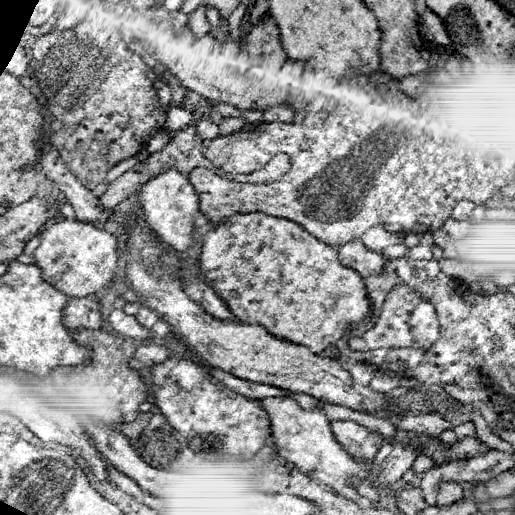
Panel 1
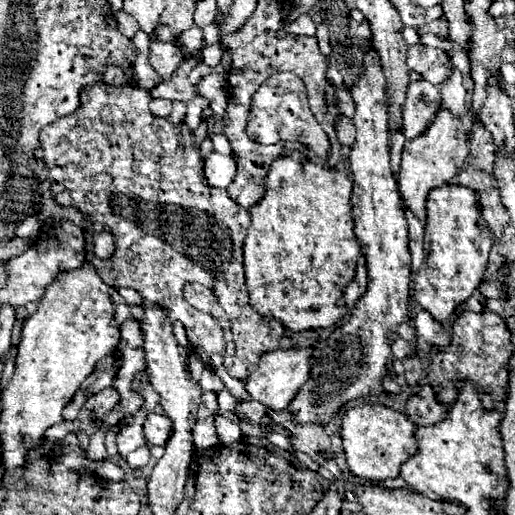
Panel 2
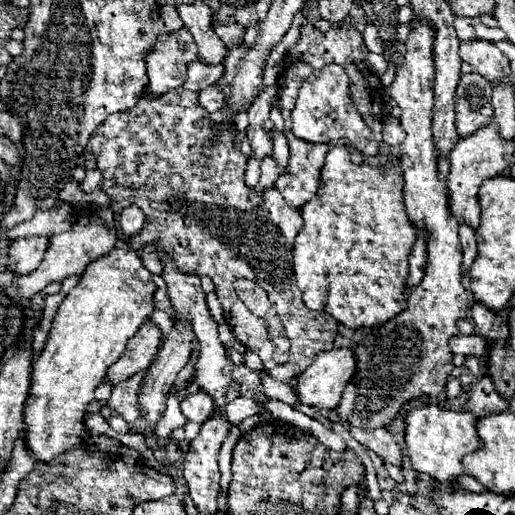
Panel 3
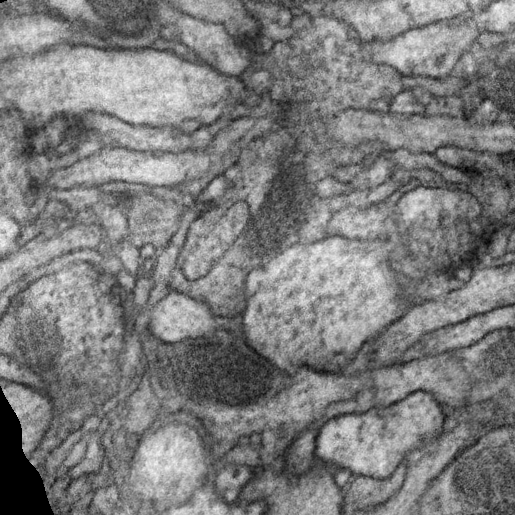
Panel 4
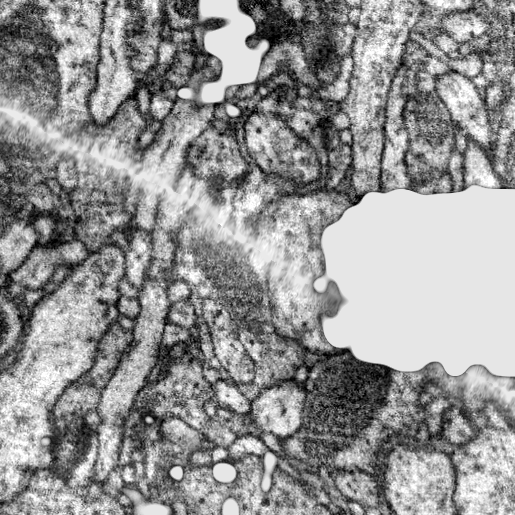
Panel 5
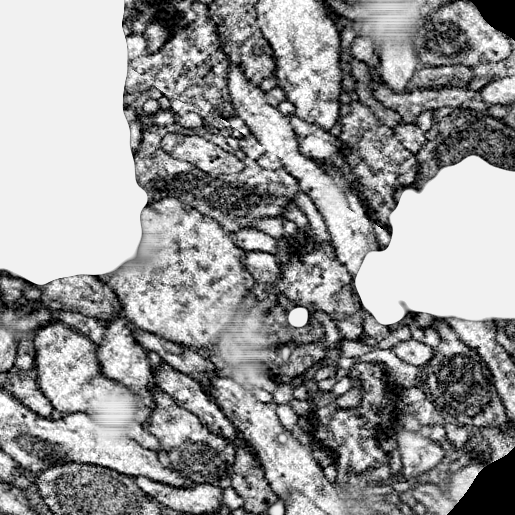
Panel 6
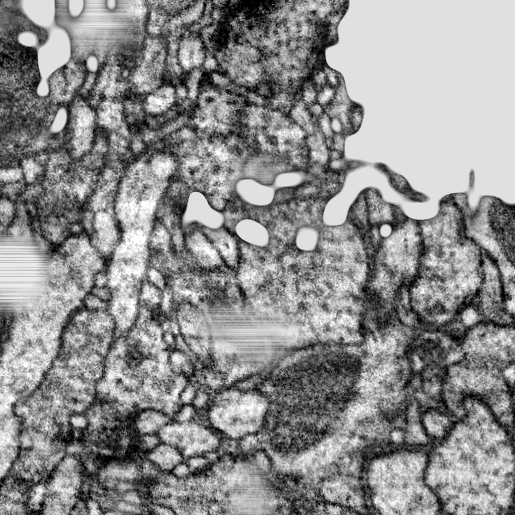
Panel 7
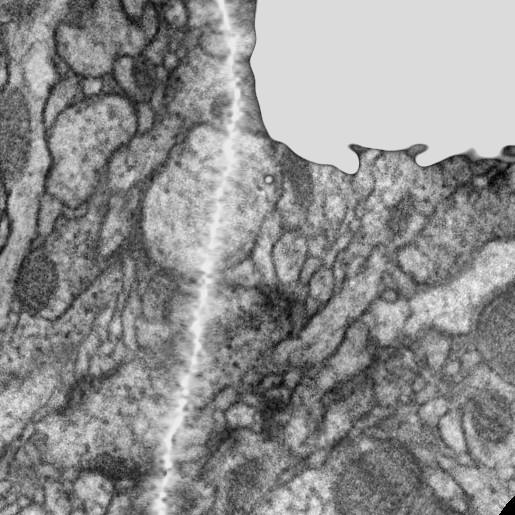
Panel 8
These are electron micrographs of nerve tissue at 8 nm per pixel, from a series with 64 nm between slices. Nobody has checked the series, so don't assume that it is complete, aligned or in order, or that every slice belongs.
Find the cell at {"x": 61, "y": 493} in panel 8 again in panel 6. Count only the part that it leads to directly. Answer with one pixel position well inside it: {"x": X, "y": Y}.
{"x": 428, "y": 494}

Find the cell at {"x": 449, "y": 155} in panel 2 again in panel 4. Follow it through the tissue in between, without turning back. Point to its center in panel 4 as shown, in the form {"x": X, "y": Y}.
{"x": 447, "y": 383}

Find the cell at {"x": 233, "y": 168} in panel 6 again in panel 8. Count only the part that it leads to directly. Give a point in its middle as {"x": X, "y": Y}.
{"x": 335, "y": 204}

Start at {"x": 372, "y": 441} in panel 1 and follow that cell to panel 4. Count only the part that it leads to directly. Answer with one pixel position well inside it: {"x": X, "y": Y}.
{"x": 500, "y": 354}

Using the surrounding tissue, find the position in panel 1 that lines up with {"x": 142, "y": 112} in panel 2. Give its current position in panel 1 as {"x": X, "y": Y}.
{"x": 467, "y": 194}

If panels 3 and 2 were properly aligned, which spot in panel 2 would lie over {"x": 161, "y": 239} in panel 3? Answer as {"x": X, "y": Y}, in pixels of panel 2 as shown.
{"x": 131, "y": 263}

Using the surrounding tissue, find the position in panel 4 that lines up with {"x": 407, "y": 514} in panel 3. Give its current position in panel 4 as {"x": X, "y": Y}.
{"x": 95, "y": 448}

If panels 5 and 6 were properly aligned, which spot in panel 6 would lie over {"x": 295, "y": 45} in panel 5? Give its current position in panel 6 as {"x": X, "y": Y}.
{"x": 351, "y": 416}

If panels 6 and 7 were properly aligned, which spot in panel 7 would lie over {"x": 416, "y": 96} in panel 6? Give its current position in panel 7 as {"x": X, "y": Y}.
{"x": 1, "y": 195}

